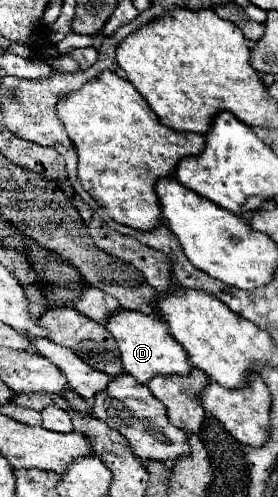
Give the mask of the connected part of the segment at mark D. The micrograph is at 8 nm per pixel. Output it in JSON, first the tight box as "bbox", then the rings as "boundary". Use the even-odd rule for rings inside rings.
{"bbox":[104,310,192,384],"boundary":[[[116,310],[106,318],[104,326],[118,344],[124,372],[134,376],[140,384],[146,384],[154,374],[188,374],[192,370],[184,348],[168,334],[166,324],[158,316]]]}

